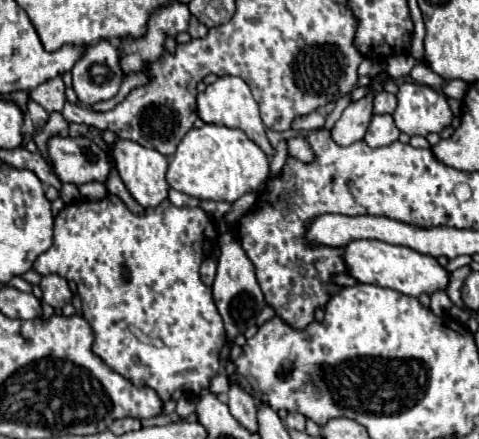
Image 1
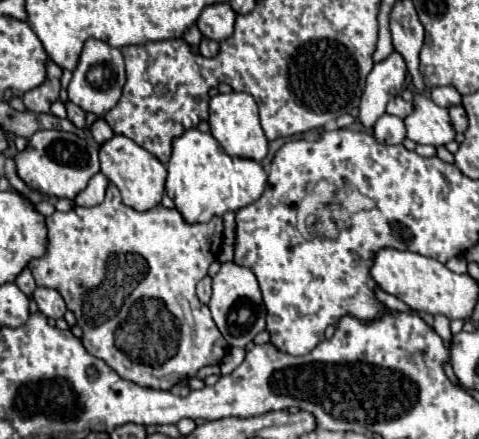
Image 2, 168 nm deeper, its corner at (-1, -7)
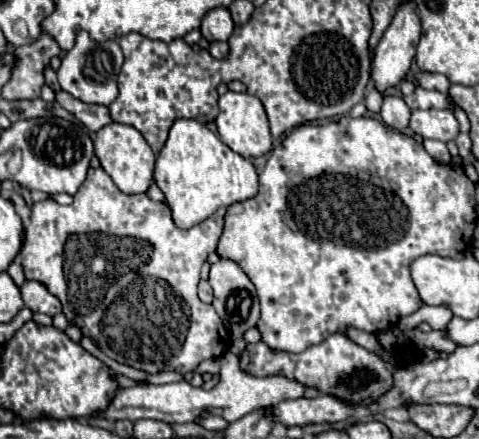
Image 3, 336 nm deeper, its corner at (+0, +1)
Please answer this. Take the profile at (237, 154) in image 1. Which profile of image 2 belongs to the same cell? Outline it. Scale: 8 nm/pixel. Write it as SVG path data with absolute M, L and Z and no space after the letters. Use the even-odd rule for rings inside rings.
M191 128L181 138L173 140L167 172L165 190L187 222L207 222L213 216L223 216L229 210L235 212L253 204L267 184L267 172L261 162L229 156L209 132L199 132L197 128Z

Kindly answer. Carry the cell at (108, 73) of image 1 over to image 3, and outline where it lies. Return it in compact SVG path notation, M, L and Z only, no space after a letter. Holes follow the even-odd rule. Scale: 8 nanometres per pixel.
M80 32L76 38L76 44L72 50L66 52L62 58L62 64L58 68L58 82L62 90L70 92L82 102L92 102L92 104L104 104L110 106L114 98L118 96L118 72L122 68L122 50L116 40L106 40L106 42L94 42L90 40L88 32Z

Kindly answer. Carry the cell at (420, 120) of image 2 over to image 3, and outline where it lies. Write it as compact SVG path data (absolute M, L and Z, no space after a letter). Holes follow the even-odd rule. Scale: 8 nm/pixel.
M412 110L410 128L422 138L450 142L458 136L460 126L450 110Z

